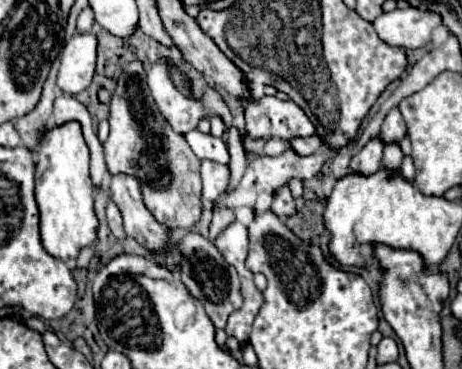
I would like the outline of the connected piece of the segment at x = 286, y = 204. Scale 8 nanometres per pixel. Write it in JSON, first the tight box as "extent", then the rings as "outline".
{"extent":[272,187,296,217],"outline":[[[280,187],[276,193],[274,193],[274,203],[272,203],[272,211],[278,215],[278,217],[290,217],[296,213],[296,207],[294,207],[294,197],[286,187]]]}

